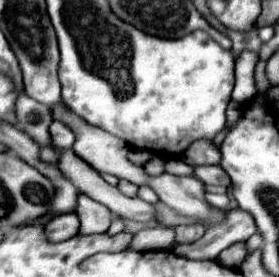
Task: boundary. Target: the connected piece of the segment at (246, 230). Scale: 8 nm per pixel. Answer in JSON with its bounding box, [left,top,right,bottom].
[174,209,257,259]

